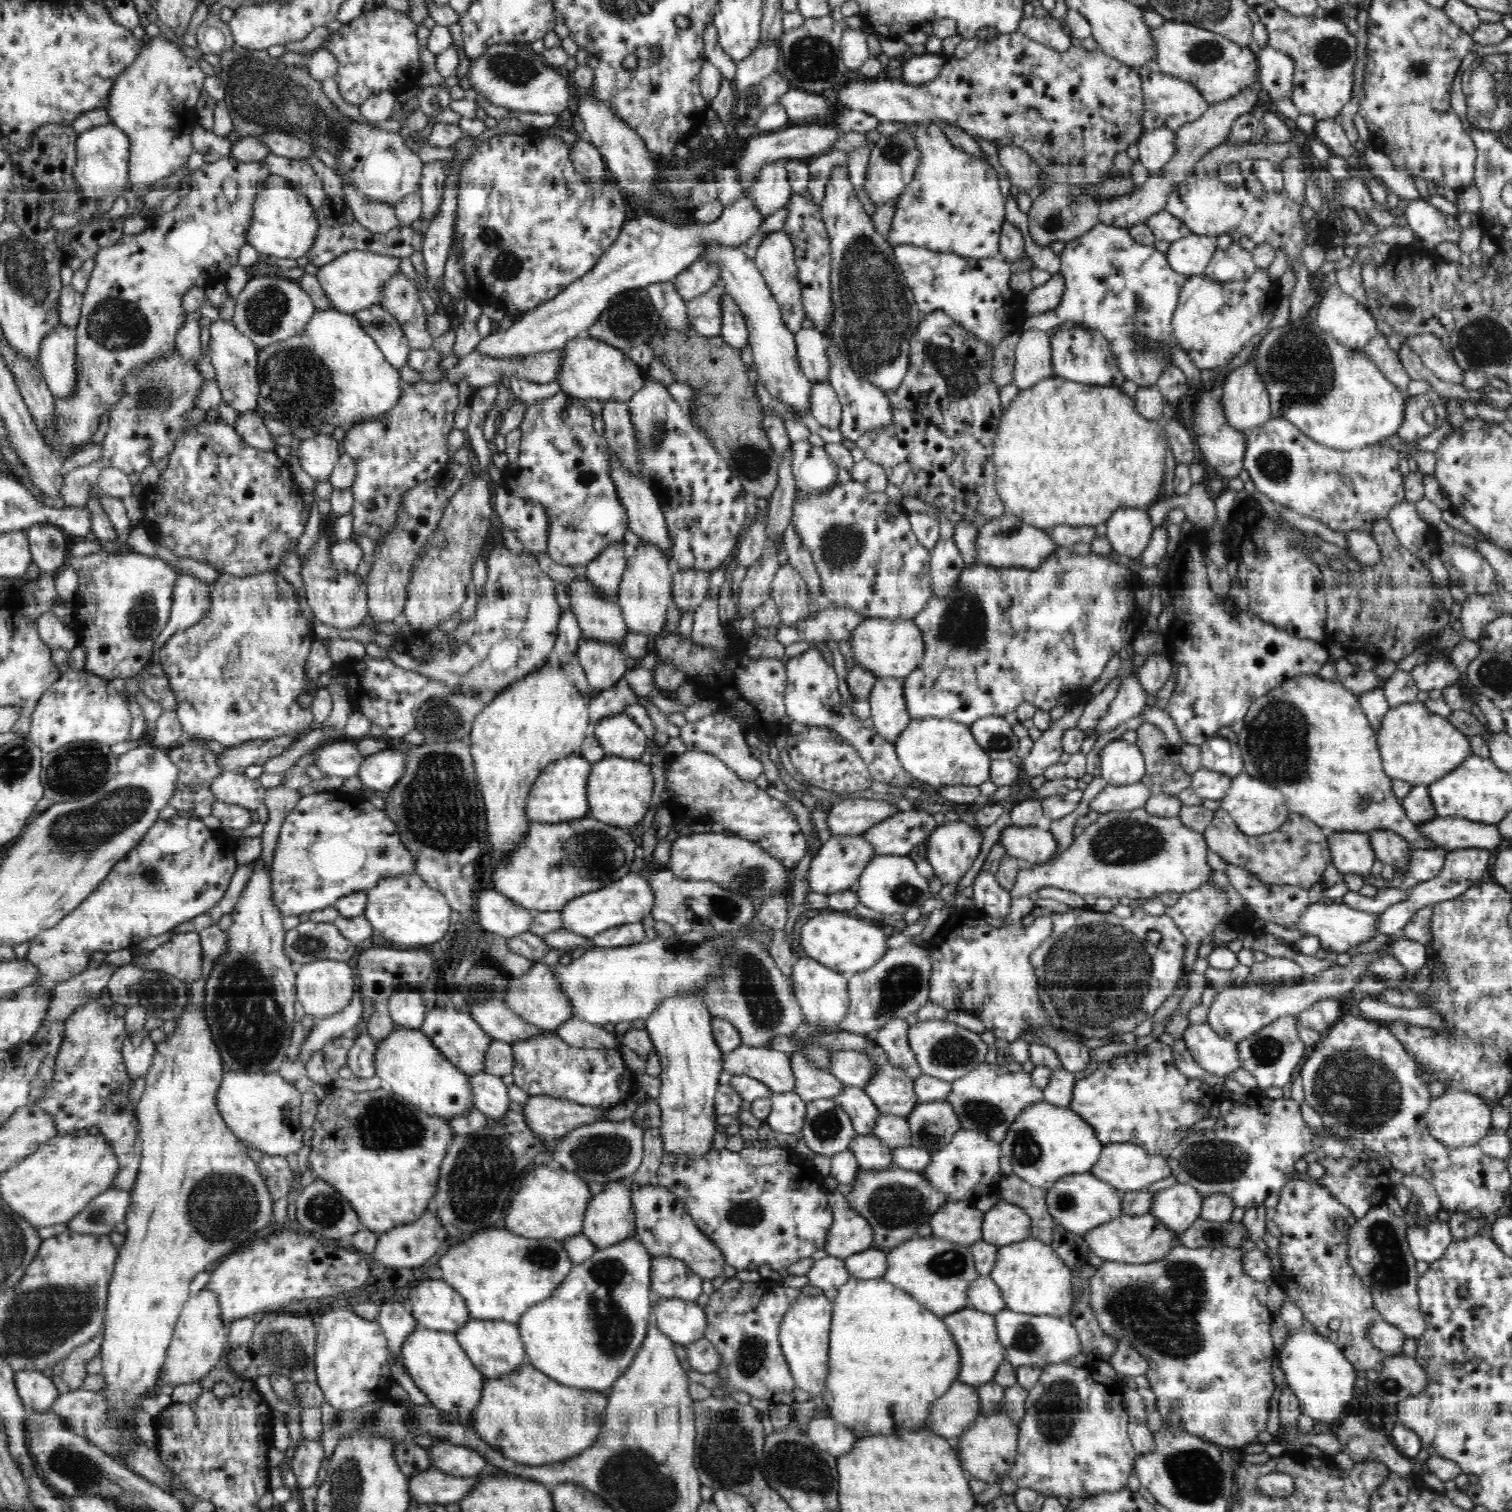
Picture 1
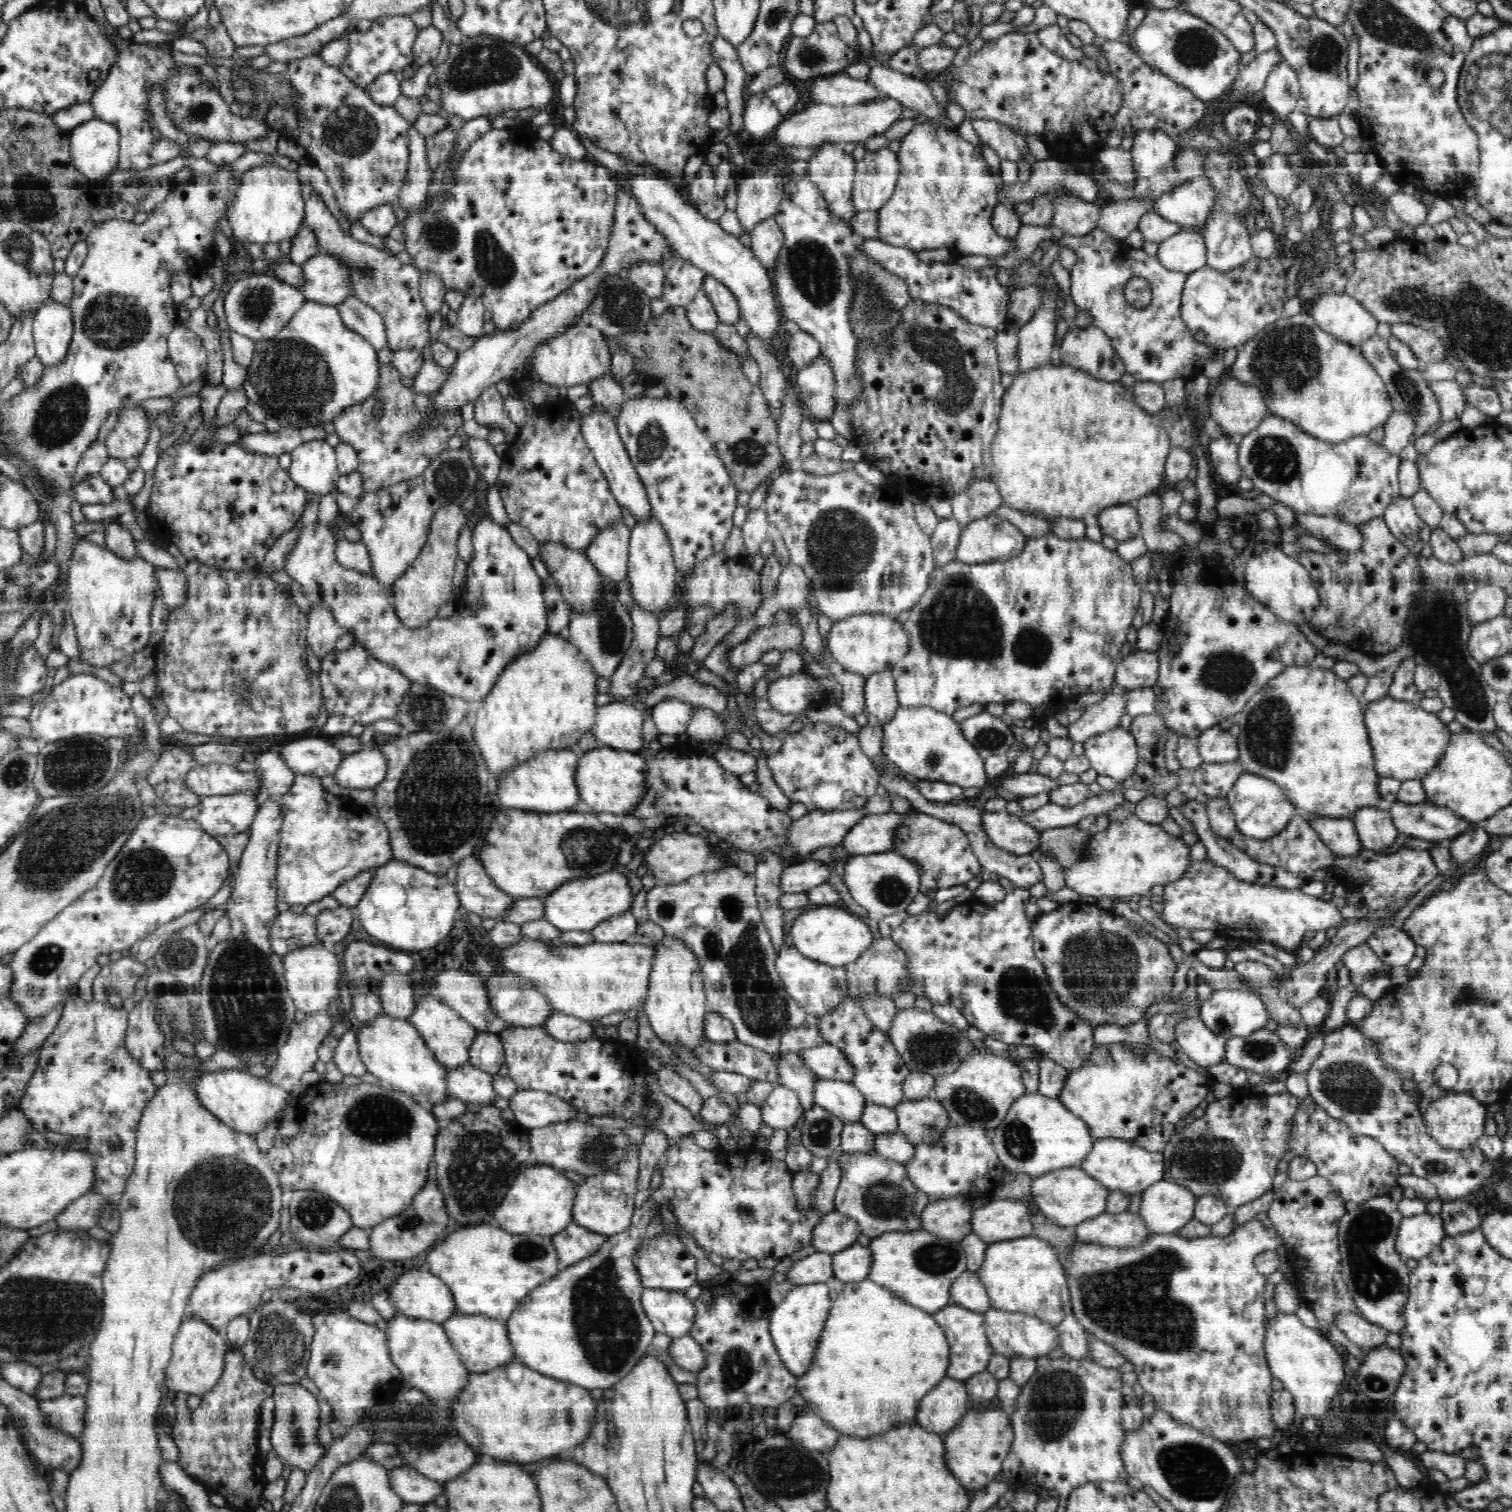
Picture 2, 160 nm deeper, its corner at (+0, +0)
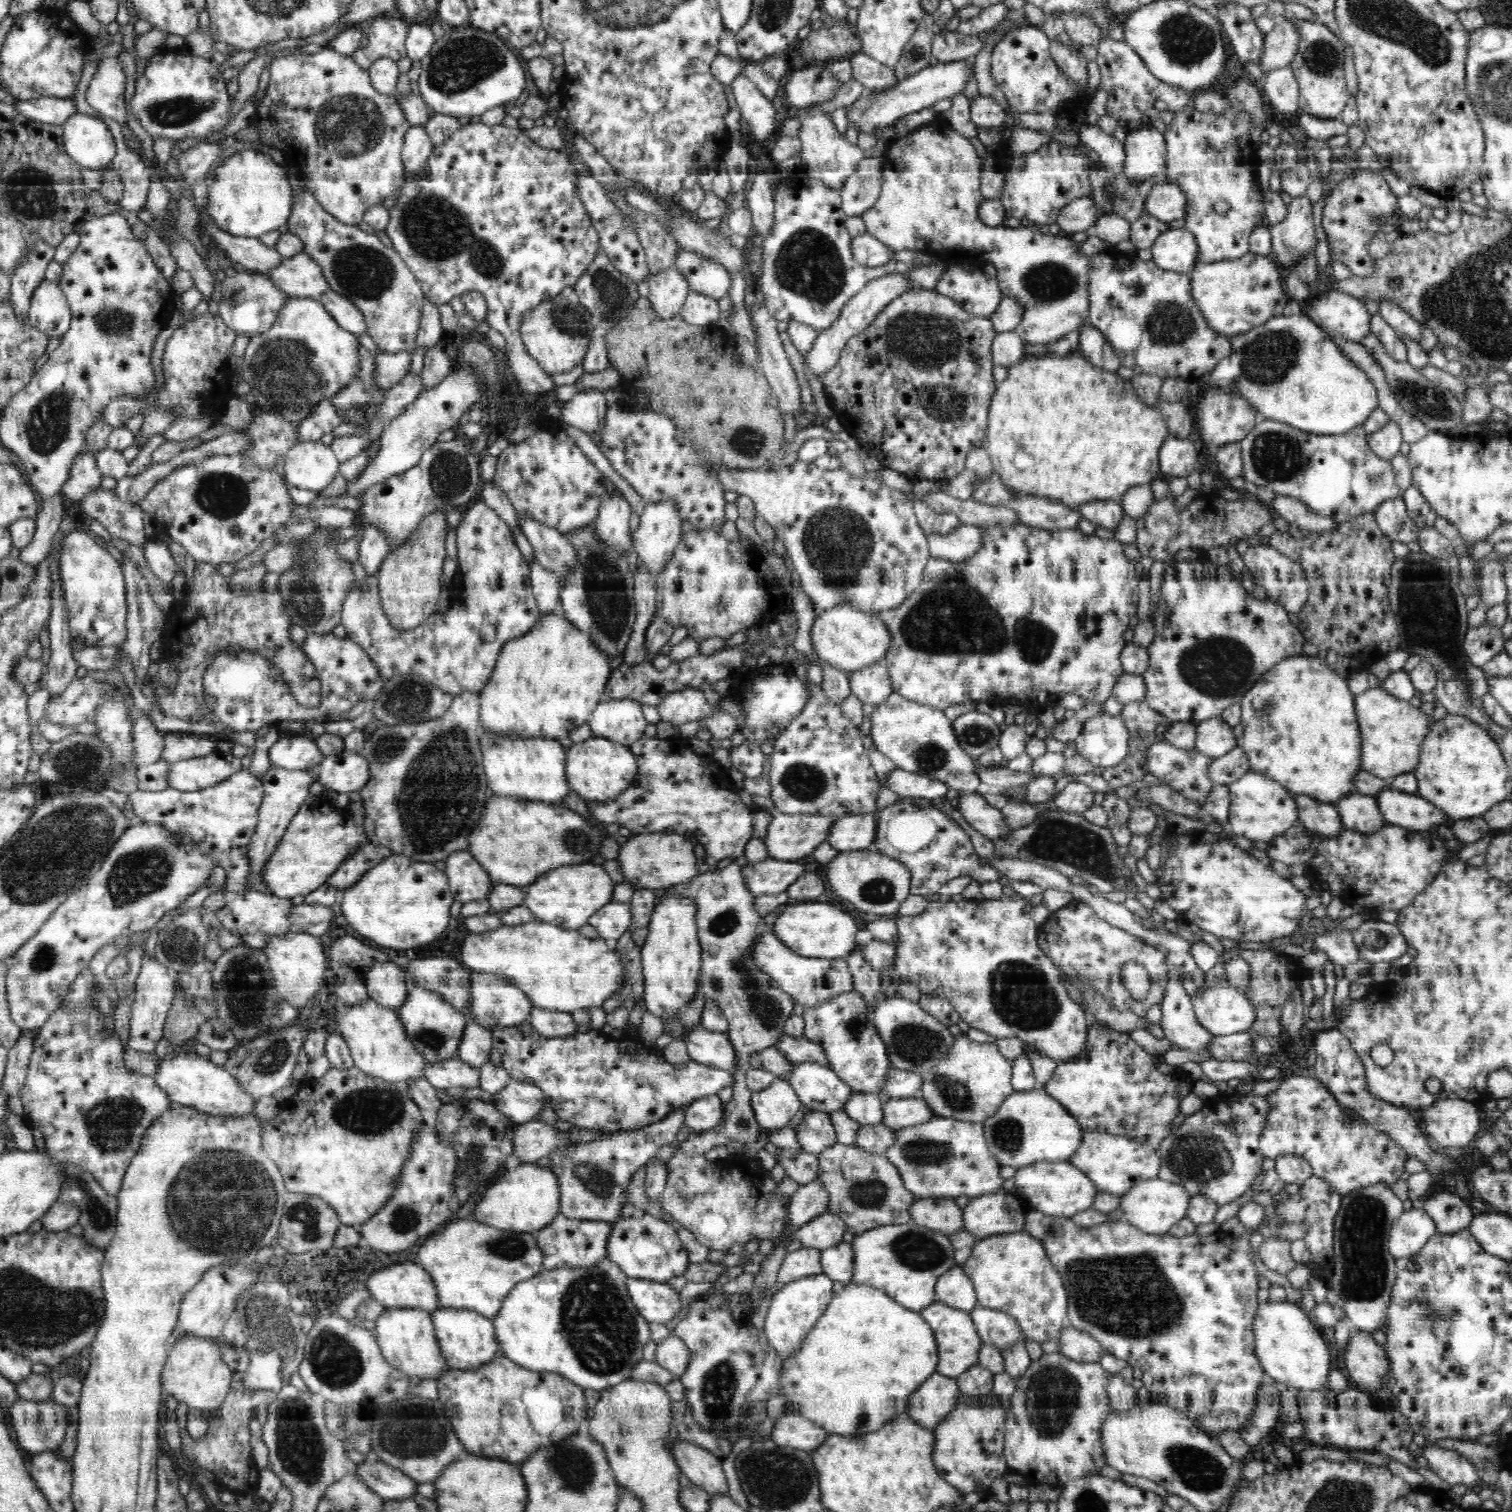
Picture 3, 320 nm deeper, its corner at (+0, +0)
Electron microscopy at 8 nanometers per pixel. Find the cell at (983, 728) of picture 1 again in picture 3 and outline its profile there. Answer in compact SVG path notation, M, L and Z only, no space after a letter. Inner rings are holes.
M966 712L952 722L959 745L968 756L977 759L999 740L1000 726L984 712Z

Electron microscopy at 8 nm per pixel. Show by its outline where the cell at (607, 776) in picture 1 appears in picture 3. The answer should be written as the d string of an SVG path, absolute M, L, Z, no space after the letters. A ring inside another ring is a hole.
M593 736L584 742L573 743L566 751L566 781L588 803L620 796L620 792L636 784L639 764L629 747L602 737Z

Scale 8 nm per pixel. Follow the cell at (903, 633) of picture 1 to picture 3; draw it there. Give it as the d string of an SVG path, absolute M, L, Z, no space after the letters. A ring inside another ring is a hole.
M840 603L838 607L819 613L809 634L814 657L848 674L882 662L892 644L891 632L877 613L864 612L848 603Z

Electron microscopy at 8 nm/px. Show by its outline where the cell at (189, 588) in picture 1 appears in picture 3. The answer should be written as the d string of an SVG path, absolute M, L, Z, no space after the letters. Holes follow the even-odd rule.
M153 536L147 538L143 551L150 570L172 588L171 580L177 573L177 566L168 545L164 541L154 540Z

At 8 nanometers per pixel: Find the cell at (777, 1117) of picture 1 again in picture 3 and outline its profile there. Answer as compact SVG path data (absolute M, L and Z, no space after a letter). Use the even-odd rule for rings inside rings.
M777 1079L768 1088L752 1092L751 1107L758 1126L775 1131L789 1124L802 1101L787 1080Z

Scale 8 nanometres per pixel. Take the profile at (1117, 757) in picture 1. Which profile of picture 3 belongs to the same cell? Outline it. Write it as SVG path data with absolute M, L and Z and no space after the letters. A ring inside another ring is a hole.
M1101 712L1086 720L1082 734L1075 738L1076 752L1094 766L1116 766L1128 754L1129 738L1120 716Z

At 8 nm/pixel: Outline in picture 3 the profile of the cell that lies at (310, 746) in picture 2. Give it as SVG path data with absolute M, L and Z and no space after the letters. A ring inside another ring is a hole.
M308 733L284 734L268 752L272 765L288 770L318 768L324 757Z

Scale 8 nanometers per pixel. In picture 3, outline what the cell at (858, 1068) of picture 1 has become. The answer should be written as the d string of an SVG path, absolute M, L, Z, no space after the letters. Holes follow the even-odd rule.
M782 1032L775 1047L792 1063L817 1062L829 1066L824 1050L806 1037L790 1037Z

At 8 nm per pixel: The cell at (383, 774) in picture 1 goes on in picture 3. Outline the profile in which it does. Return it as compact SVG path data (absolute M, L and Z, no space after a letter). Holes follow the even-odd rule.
M347 750L324 757L318 766L317 782L328 791L360 791L370 780L368 763L359 753Z

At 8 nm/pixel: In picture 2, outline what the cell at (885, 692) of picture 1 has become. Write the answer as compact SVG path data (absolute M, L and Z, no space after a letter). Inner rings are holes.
M890 671L876 672L866 677L864 686L865 709L884 724L888 724L900 708L895 681Z

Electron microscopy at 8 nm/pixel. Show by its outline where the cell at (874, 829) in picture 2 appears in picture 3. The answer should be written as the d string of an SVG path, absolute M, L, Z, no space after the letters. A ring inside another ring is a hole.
M875 813L844 815L829 828L828 844L837 851L866 850L876 838Z

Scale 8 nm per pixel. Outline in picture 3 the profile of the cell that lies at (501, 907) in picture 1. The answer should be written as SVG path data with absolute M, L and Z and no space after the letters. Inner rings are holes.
M470 851L452 852L445 859L445 863L446 868L443 871L455 900L464 904L471 900L487 898L494 883Z

